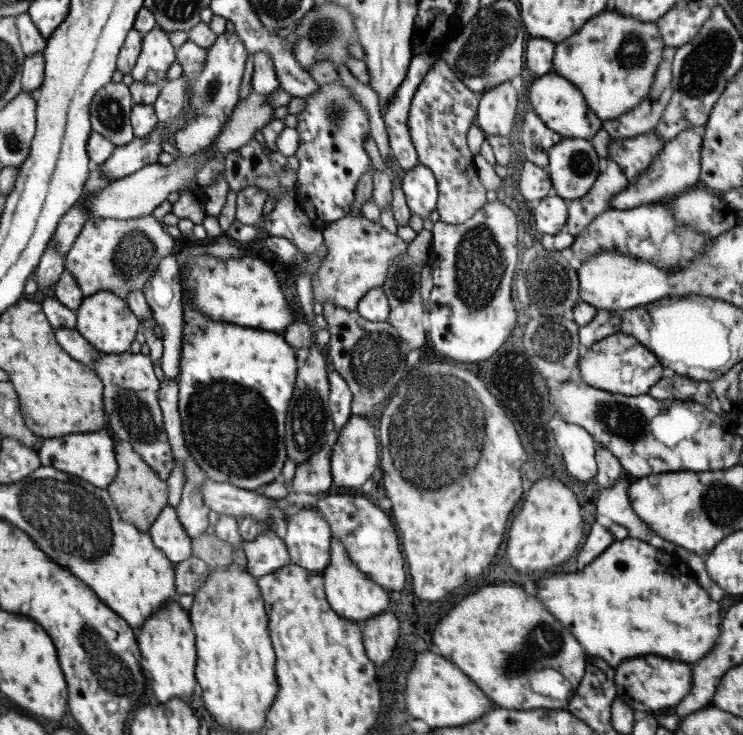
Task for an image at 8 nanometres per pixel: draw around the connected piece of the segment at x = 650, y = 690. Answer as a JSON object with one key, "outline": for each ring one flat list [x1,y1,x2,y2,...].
{"outline":[[643,656,643,658,623,660,623,664,619,664,615,668,613,680,615,680,615,684,623,686,623,702,629,704,632,710,635,712,643,712,643,710,647,712,649,710,652,712,677,706,677,702,691,688,691,670,687,664,681,664,681,662,673,662,673,660,665,662,665,658]]}

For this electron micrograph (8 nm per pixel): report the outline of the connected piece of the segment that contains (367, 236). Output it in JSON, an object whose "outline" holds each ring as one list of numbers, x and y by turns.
{"outline":[[347,216,327,222,320,231,326,255,311,275,312,300,319,304,331,302,335,308,355,312,362,296,372,288,383,284,388,264,398,254,405,254,407,244,383,230,379,222,367,220,363,216]]}

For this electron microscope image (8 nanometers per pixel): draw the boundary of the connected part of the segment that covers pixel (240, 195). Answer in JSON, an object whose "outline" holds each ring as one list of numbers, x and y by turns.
{"outline":[[246,186,236,193,234,220,245,226,258,226,261,229,263,219,261,210,263,210,263,203,268,198,267,194,259,189,256,186]]}

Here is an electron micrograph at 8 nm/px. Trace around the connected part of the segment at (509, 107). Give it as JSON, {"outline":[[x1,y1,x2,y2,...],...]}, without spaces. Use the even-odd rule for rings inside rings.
{"outline":[[509,81,483,91,476,108,475,124,487,135,506,136,515,118,516,95]]}

